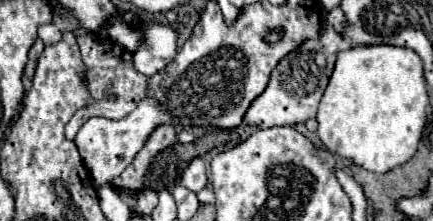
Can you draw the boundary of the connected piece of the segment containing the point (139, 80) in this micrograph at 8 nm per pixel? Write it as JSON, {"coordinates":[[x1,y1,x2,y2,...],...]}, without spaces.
{"coordinates":[[81,28,75,30,75,36,79,42,79,48,81,48,83,62,87,66,87,80,89,80,87,86,89,86,89,92,93,96,93,104,77,110,73,114,73,118,67,122,67,126,65,126,67,140,73,140,75,134,79,132,79,128,91,116,105,116,105,118,113,118,113,120,127,116,137,106,137,102,141,98,145,98,145,88,147,88,147,78,133,68,133,54,129,50,121,48,113,40,99,40,95,34,89,34]]}

